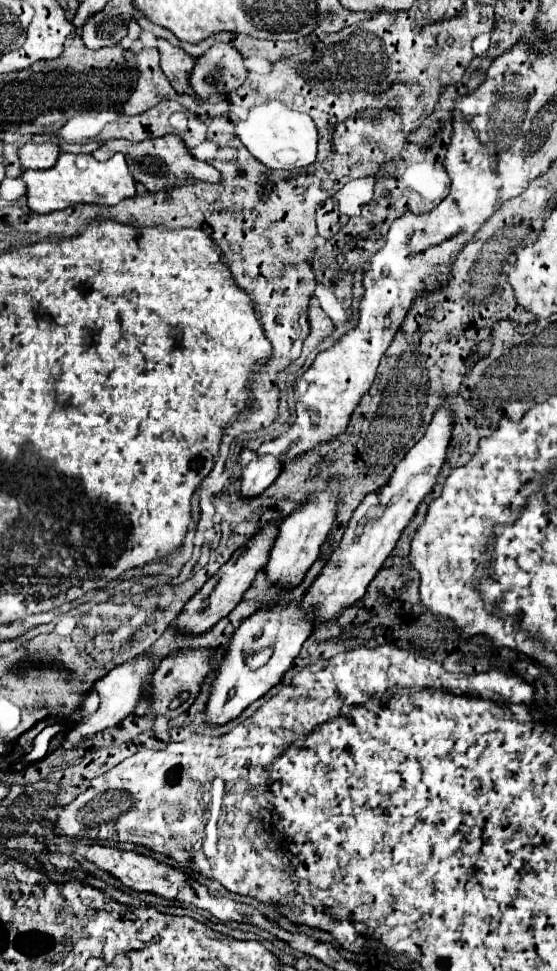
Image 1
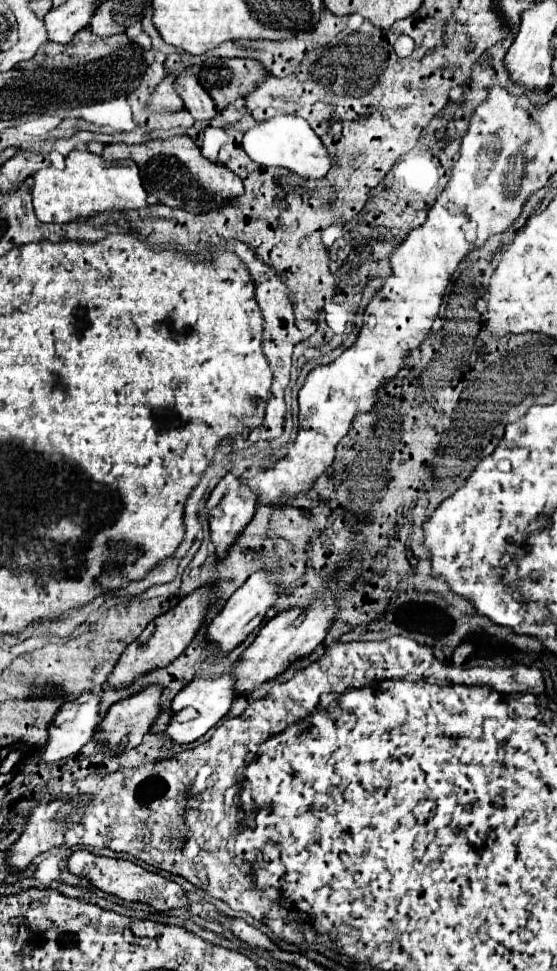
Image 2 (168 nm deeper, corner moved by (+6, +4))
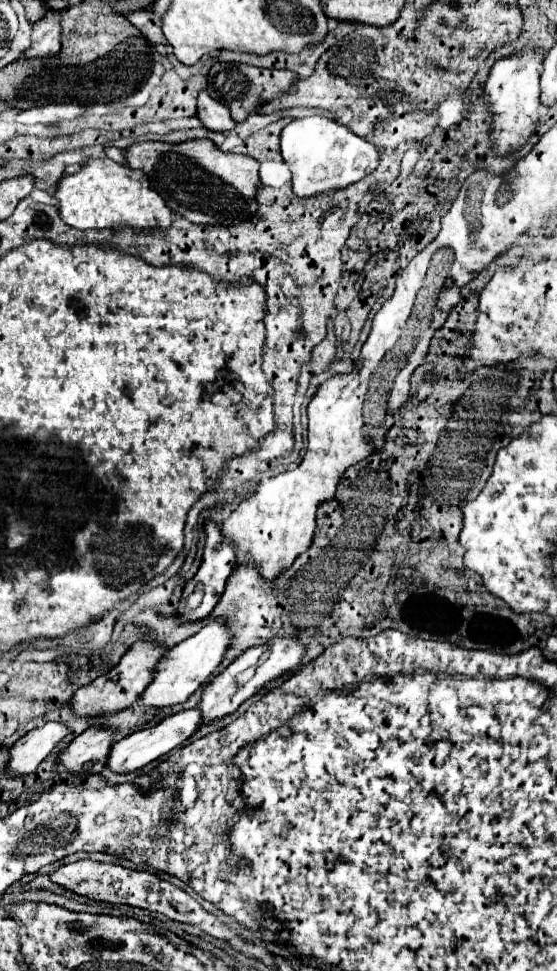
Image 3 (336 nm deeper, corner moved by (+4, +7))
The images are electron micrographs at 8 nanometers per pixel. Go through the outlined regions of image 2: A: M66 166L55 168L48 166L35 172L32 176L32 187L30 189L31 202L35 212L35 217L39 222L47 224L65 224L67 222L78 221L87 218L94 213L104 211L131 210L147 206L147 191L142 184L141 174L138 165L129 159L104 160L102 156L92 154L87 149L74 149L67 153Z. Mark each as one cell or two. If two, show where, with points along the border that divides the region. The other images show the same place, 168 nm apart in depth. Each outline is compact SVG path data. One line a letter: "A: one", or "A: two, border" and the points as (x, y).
A: one

